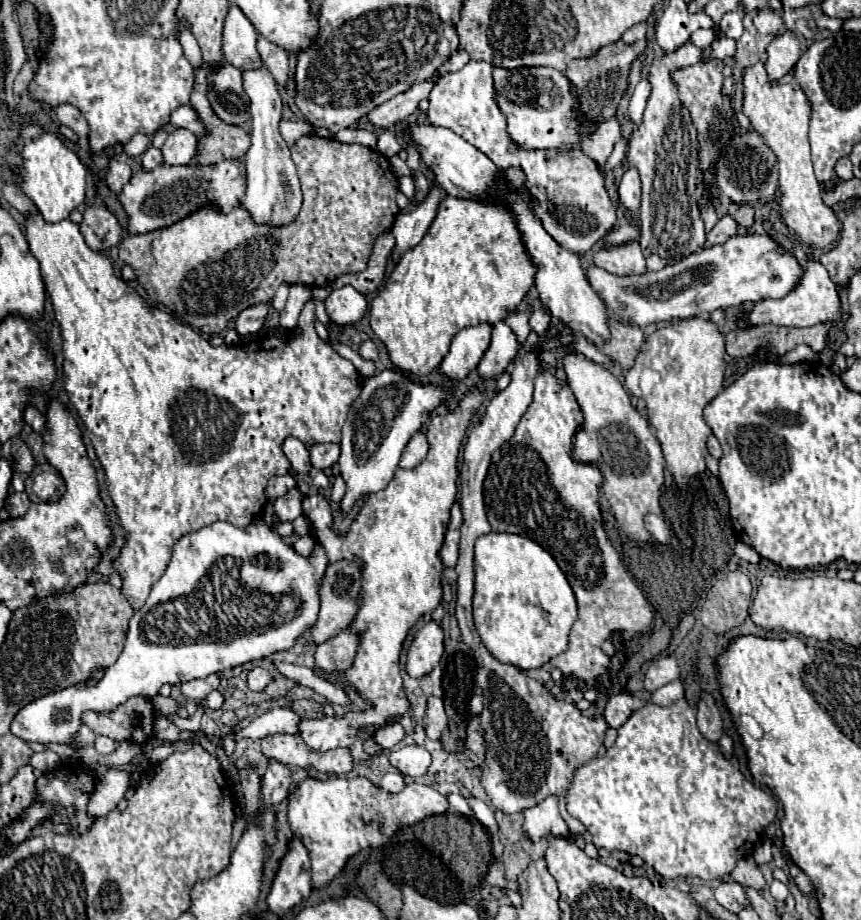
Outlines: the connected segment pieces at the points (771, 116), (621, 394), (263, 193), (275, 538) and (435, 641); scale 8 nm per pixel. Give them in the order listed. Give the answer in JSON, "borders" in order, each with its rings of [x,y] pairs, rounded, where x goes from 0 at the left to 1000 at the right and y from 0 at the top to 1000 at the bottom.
{"borders":[[[[878,67],[873,72],[866,72],[862,76],[862,93],[864,93],[864,113],[862,122],[871,128],[873,139],[880,141],[887,150],[890,157],[897,161],[897,165],[904,172],[906,178],[906,233],[908,241],[920,248],[931,263],[936,263],[941,270],[959,270],[966,263],[973,261],[976,254],[976,241],[969,235],[966,226],[957,224],[952,217],[952,200],[948,198],[945,185],[943,185],[943,174],[941,174],[941,157],[938,157],[938,130],[941,130],[941,111],[931,102],[927,89],[922,87],[920,80],[913,80],[906,87],[892,87],[892,80],[887,76],[887,70]]],[[[660,383],[653,389],[653,398],[660,411],[660,420],[664,422],[678,450],[678,461],[667,478],[664,498],[669,502],[690,504],[697,509],[702,517],[699,533],[708,546],[711,559],[715,561],[722,580],[736,589],[757,591],[757,583],[748,574],[748,561],[771,561],[767,539],[774,520],[767,480],[757,472],[750,454],[734,441],[732,428],[725,424],[720,413],[708,407],[708,402],[669,383]]],[[[309,72],[283,76],[281,85],[293,120],[293,143],[290,143],[293,159],[286,165],[288,202],[281,224],[290,228],[297,241],[314,241],[318,246],[328,246],[344,237],[351,222],[351,209],[348,209],[341,176],[337,174],[337,163],[323,143],[323,133],[328,126],[328,109],[323,102],[323,91]]],[[[304,565],[290,567],[283,574],[269,572],[265,567],[249,567],[225,580],[211,583],[200,598],[200,607],[190,626],[177,637],[170,657],[151,672],[146,700],[137,717],[118,728],[118,737],[105,737],[98,746],[88,743],[28,767],[16,778],[14,798],[30,807],[65,807],[84,811],[93,789],[98,787],[95,778],[102,772],[109,772],[111,776],[125,776],[153,757],[181,757],[188,743],[211,743],[225,737],[239,737],[249,730],[260,730],[272,724],[309,715],[318,709],[337,707],[344,696],[367,678],[372,663],[369,643],[379,617],[381,604],[374,591],[367,589],[360,604],[348,604]]],[[[499,674],[481,689],[481,696],[474,704],[472,728],[479,737],[490,737],[502,730],[502,726],[511,720],[516,709],[516,687],[511,676]]]]}

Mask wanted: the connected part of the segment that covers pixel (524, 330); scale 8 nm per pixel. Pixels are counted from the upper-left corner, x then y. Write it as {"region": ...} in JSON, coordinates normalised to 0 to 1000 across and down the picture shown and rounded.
{"region":[[[611,333],[609,337],[595,339],[595,341],[588,346],[588,352],[602,363],[602,372],[604,372],[604,374],[606,374],[606,372],[613,367],[613,363],[616,363],[616,352],[613,352],[613,348],[616,348],[618,339],[620,339],[620,333]]]}

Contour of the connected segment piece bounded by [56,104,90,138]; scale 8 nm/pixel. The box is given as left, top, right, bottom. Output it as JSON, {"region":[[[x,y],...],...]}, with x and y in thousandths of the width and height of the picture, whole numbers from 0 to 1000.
{"region":[[[72,113],[72,115],[65,117],[65,126],[67,126],[70,135],[84,139],[93,150],[102,150],[102,143],[105,143],[105,141],[102,141],[102,133],[100,133],[100,128],[93,124],[91,117],[86,117],[86,115],[81,115],[81,113]]]}

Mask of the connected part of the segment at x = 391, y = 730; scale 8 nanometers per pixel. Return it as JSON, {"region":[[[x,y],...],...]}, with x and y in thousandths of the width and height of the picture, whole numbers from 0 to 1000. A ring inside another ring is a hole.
{"region":[[[455,783],[432,796],[432,804],[439,811],[444,811],[446,815],[455,815],[467,802],[469,802],[469,791],[460,783]]]}

